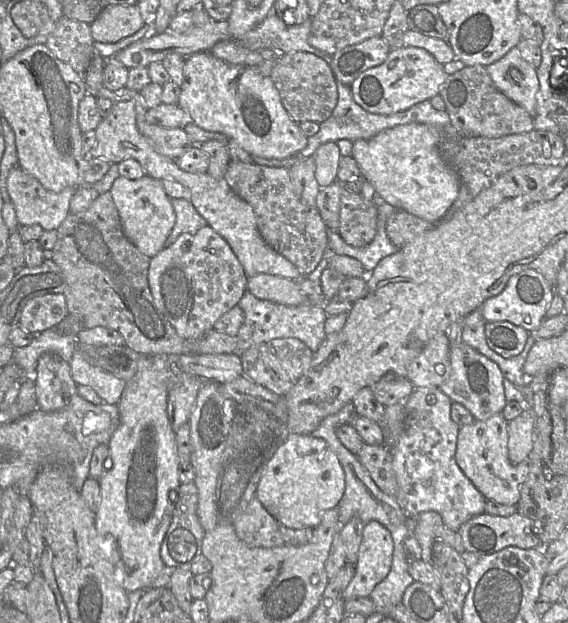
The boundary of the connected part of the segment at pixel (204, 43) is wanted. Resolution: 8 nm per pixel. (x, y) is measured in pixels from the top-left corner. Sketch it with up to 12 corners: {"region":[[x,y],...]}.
{"region":[[228,22],[166,31],[112,57],[129,69],[190,56],[230,40]]}

